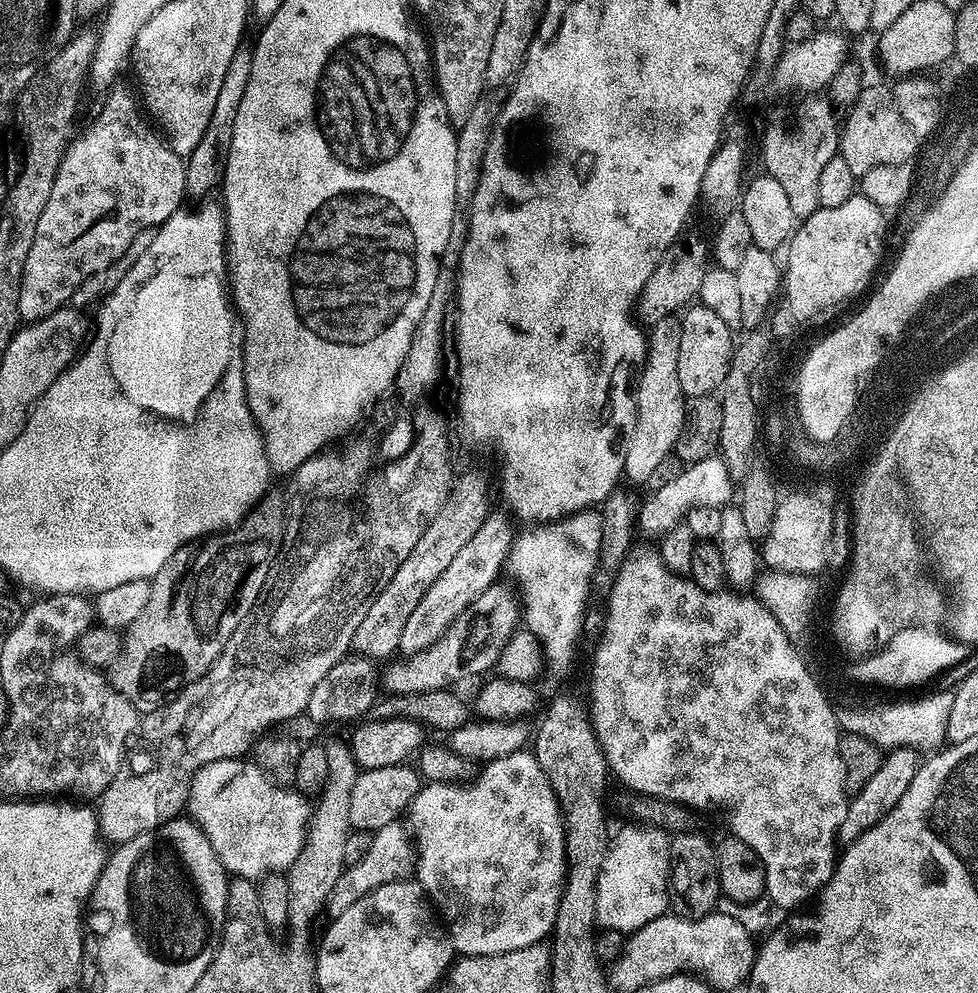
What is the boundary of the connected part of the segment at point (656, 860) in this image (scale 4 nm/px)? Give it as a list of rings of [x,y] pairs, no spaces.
[[[655,826],[624,828],[611,837],[596,879],[596,922],[609,932],[631,934],[670,908],[670,846],[665,829]]]

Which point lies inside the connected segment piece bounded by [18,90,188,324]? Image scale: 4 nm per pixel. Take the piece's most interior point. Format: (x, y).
(118, 144)

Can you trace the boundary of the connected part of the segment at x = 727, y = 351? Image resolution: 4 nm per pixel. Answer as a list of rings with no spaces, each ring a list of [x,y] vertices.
[[[692,306],[684,314],[684,321],[680,320],[678,324],[681,330],[678,355],[679,385],[685,397],[711,396],[720,388],[727,372],[733,366],[732,336],[734,332],[726,326],[726,322],[722,322],[722,318],[718,318],[718,314],[714,314],[714,310],[709,308]]]

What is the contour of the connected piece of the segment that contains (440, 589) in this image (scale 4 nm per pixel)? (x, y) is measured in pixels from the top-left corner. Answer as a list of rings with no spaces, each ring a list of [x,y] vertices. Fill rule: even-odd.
[[[500,514],[488,519],[483,528],[477,531],[477,535],[457,553],[446,570],[425,591],[414,612],[408,616],[399,646],[401,653],[409,656],[432,645],[456,620],[458,614],[492,587],[497,581],[499,570],[501,572],[507,561],[515,536],[516,531],[509,527]]]

